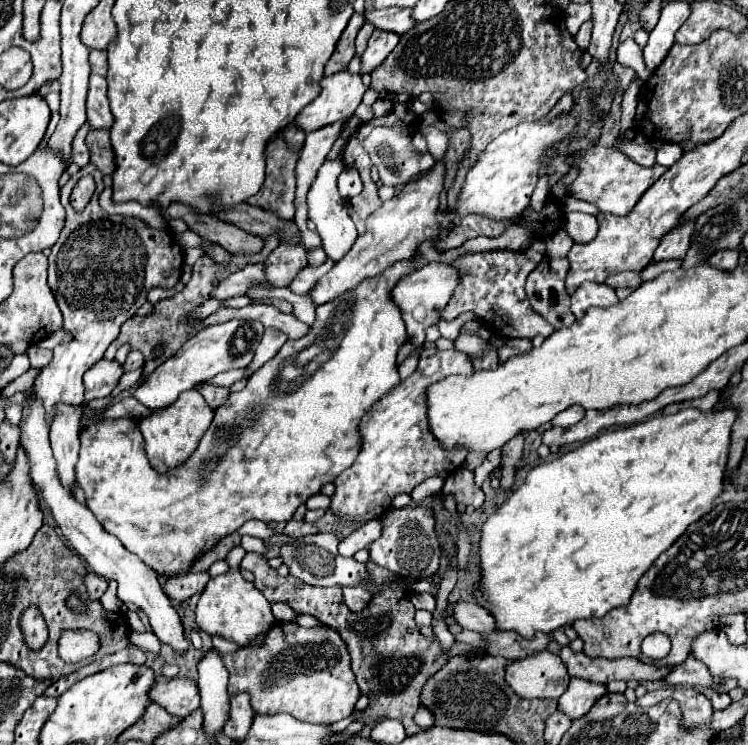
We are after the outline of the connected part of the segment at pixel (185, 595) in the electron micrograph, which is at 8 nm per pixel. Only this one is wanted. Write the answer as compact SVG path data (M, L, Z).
M188 573L188 575L180 575L172 581L166 583L164 591L170 599L178 601L178 603L184 603L188 601L192 595L196 593L202 593L206 583L208 583L210 575L208 573Z

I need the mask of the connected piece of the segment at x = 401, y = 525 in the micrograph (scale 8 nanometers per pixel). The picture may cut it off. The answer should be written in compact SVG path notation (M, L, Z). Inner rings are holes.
M420 505L404 509L388 509L382 515L382 523L384 523L382 537L370 545L370 559L374 559L376 565L394 571L400 577L418 577L418 579L428 579L438 571L442 551L435 529L436 520L430 508Z

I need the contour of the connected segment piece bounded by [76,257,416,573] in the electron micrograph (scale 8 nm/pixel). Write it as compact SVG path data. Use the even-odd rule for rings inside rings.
M414 257L408 259L408 261L398 261L390 269L386 269L382 275L364 279L364 281L358 283L356 289L350 289L350 291L342 293L340 297L336 297L336 299L316 307L316 321L310 327L310 331L304 337L300 337L300 339L294 339L294 341L288 339L284 343L284 347L268 363L264 363L258 371L254 371L250 375L246 387L240 393L230 393L228 401L214 411L214 421L208 427L208 431L204 433L204 437L202 437L200 445L196 447L196 451L182 465L178 465L176 469L172 469L166 475L158 475L150 467L150 463L146 459L146 453L142 449L142 435L138 431L138 423L136 421L132 421L132 419L102 419L102 421L86 427L80 433L82 447L80 447L80 459L76 463L76 481L78 481L78 485L86 493L88 509L96 515L96 519L102 523L102 527L108 533L116 535L120 539L120 543L128 551L138 555L146 565L154 567L156 573L182 573L182 571L186 571L186 567L198 555L202 555L204 551L214 547L222 537L234 533L238 527L242 527L250 519L260 519L260 521L266 521L266 523L290 521L294 511L298 509L298 505L306 503L308 497L320 493L320 487L324 483L332 483L342 471L346 471L354 463L354 457L358 455L360 445L362 445L360 423L362 423L364 415L370 413L372 405L382 395L386 395L388 391L392 391L400 383L398 367L396 367L396 353L408 341L408 333L406 333L406 323L402 319L402 311L400 311L400 307L392 299L392 289L396 287L396 281L400 281L404 275L408 275L412 271L416 271Z

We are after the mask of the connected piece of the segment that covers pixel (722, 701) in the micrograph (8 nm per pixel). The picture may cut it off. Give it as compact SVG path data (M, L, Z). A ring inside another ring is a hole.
M704 689L704 695L708 695L710 697L710 701L712 701L712 707L716 709L716 711L720 711L720 709L726 709L732 701L730 701L730 697L726 695L726 693L716 693L714 689Z

